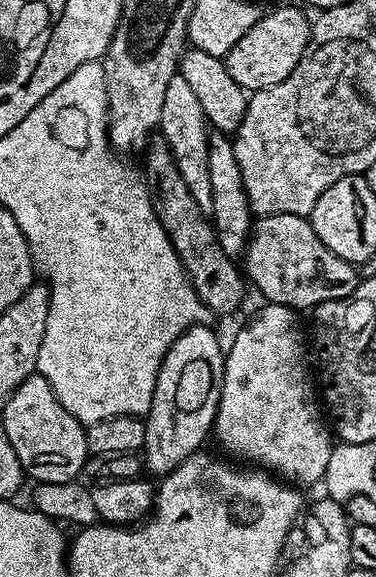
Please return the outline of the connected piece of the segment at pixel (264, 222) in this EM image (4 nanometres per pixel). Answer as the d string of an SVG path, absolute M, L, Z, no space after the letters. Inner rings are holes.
M265 214L255 219L252 236L248 240L248 249L244 251L242 255L242 270L246 275L247 281L252 282L260 289L260 294L273 306L291 306L293 310L297 312L303 312L304 309L315 308L320 306L324 302L330 300L338 300L339 298L348 298L356 290L356 284L358 281L358 270L353 263L342 260L342 256L334 256L334 252L330 252L330 248L326 248L326 244L322 244L322 240L318 240L318 236L314 232L311 221L308 218L299 218L293 214Z

